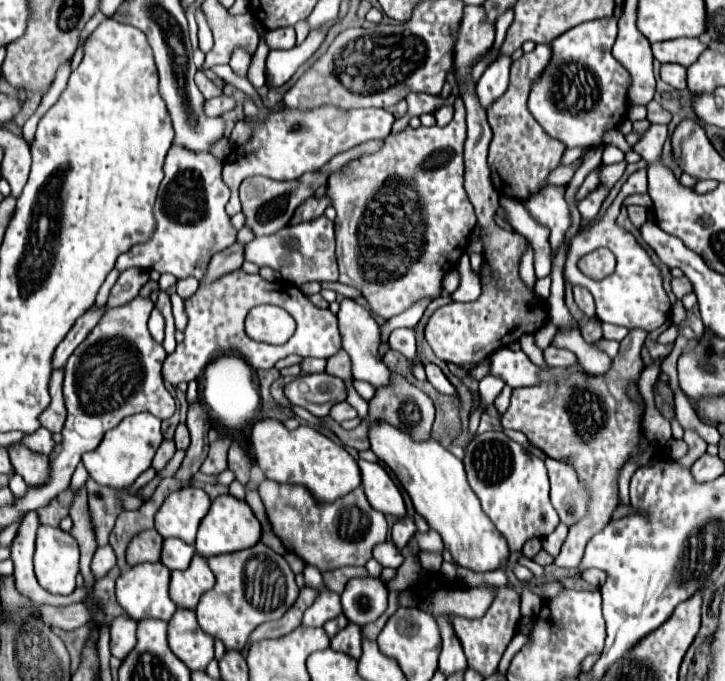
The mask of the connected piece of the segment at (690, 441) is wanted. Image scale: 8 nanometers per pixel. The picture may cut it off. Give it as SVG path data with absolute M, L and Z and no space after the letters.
M685 431L683 441L687 441L689 451L687 451L685 457L679 459L679 465L683 465L683 467L691 467L691 465L693 465L693 463L703 455L703 453L705 453L707 445L705 445L705 441L703 441L695 431Z

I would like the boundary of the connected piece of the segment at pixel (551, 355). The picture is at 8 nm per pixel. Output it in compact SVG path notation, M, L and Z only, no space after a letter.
M547 347L545 351L545 361L549 367L571 367L577 363L575 353L567 349L557 349L557 347Z

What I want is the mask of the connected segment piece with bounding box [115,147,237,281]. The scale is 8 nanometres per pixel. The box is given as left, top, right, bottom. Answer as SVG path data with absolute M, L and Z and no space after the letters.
M171 147L165 159L165 179L161 181L157 201L153 205L155 231L153 235L133 245L117 259L117 269L129 267L155 269L159 273L171 273L177 279L195 277L203 279L211 257L217 251L237 241L237 229L231 225L231 217L225 213L229 201L229 187L221 179L223 161L211 153L189 153L189 149Z

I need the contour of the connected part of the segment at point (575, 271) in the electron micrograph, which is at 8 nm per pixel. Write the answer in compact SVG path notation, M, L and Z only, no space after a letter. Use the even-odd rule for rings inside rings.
M613 205L613 207L607 209L605 217L601 217L601 219L597 219L593 223L587 223L589 227L581 223L581 233L577 233L573 237L573 241L569 245L569 251L567 251L567 261L565 261L565 269L563 269L564 279L572 287L580 285L591 291L591 295L595 297L597 319L599 321L613 323L613 325L623 325L627 329L643 329L643 331L651 333L669 319L671 303L669 303L669 297L667 297L667 293L663 289L661 271L651 263L649 255L637 243L637 239L629 231L625 231L623 227L619 227L615 223L617 215L619 215L619 211ZM597 247L607 247L617 257L615 271L603 281L589 279L577 267L579 257L595 251Z

